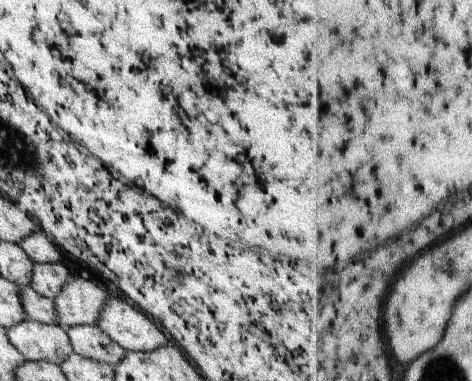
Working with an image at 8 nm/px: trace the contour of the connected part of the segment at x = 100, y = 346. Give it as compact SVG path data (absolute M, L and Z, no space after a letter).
M76 325L66 330L73 353L105 364L118 364L124 358L124 348L110 340L97 325Z

